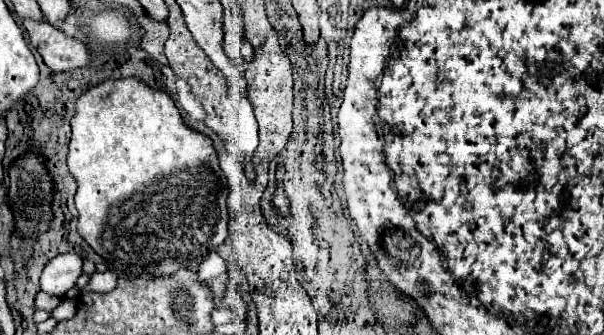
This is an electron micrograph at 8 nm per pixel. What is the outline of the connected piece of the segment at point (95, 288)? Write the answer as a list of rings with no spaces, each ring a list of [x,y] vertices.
[[[106,271],[106,273],[94,273],[84,289],[80,289],[82,295],[86,293],[108,293],[116,287],[116,275]]]

